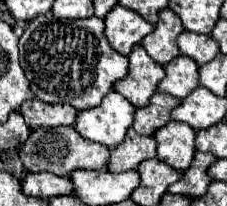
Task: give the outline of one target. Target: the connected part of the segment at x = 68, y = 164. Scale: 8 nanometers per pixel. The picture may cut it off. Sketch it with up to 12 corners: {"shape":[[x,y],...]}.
{"shape":[[39,127],[21,145],[31,173],[105,169],[109,149],[73,127]]}

